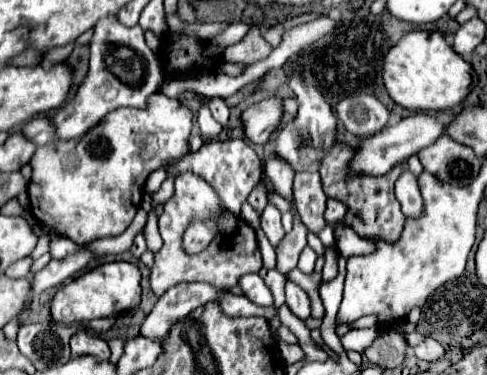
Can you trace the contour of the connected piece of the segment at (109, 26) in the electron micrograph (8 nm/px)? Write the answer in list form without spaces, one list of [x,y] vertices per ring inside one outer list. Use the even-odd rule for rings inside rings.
[[[116,17],[100,19],[94,37],[90,41],[90,67],[80,83],[72,101],[60,107],[52,115],[52,123],[56,125],[54,139],[76,139],[102,121],[110,111],[120,107],[146,107],[148,97],[158,93],[166,75],[162,75],[162,67],[158,67],[156,53],[146,45],[144,31],[136,25],[132,29],[120,25]]]

